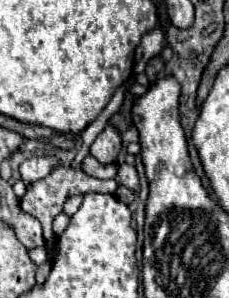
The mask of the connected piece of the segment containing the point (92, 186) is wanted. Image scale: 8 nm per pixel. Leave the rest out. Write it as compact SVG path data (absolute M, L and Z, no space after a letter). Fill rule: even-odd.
M60 165L60 167L54 169L46 179L40 179L40 181L28 185L28 191L26 191L24 197L20 199L20 209L40 221L43 226L43 232L45 232L47 240L50 241L54 238L54 217L56 217L58 213L62 213L62 207L64 207L66 199L70 199L70 197L74 197L74 195L86 195L86 193L114 193L116 187L118 187L116 179L102 181L102 179L96 179L96 177L86 175L86 173L80 171L80 169Z

